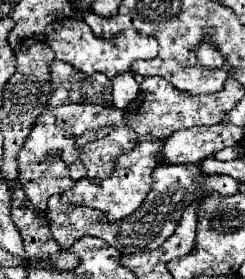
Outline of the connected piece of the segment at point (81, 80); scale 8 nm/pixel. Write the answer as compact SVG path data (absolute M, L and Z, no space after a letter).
M53 61L51 83L53 93L49 95L49 105L53 107L67 103L111 105L111 81L101 73L83 75L63 61Z

